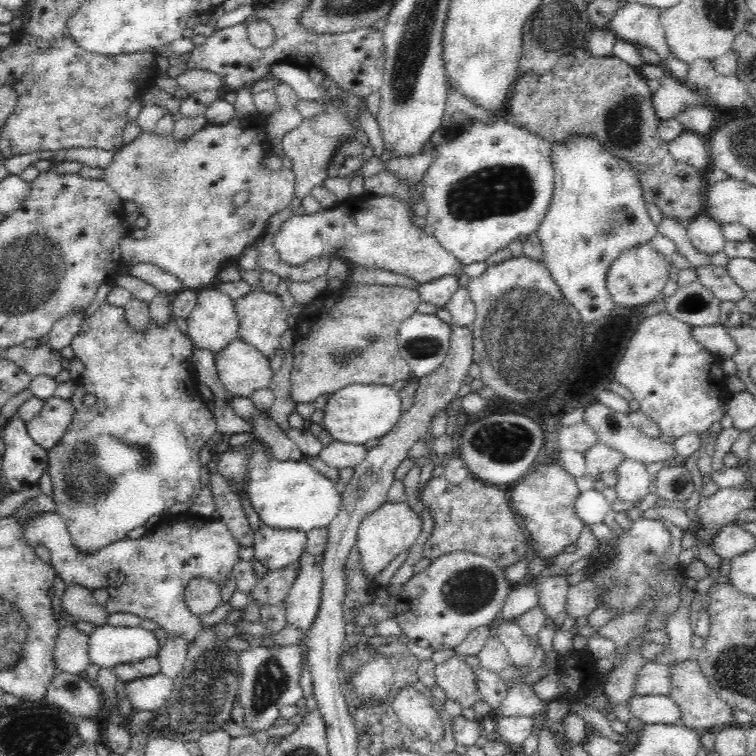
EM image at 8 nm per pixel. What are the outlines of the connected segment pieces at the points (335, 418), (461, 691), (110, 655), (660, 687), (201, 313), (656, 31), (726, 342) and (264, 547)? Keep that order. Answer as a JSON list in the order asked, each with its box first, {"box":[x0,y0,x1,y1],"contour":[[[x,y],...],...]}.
[{"box":[321,384,402,445],"contour":[[[350,384],[332,393],[323,411],[321,426],[334,440],[364,445],[368,440],[380,439],[394,429],[402,416],[402,404],[398,392],[391,386]]]},{"box":[435,655,479,708],"contour":[[[454,655],[435,666],[437,686],[444,690],[450,700],[455,700],[462,708],[472,707],[479,700],[476,673],[464,658]]]},{"box":[88,624,159,668],"contour":[[[104,624],[88,636],[88,660],[100,668],[135,663],[157,656],[159,650],[156,636],[141,626],[127,628]]]},{"box":[636,660,670,695],"contour":[[[659,660],[644,663],[636,676],[636,695],[668,695],[670,692],[670,667]]]},{"box":[185,286,240,354],"contour":[[[207,286],[198,290],[196,306],[185,318],[186,334],[197,349],[218,354],[231,341],[237,340],[240,328],[234,300],[227,294]]]},{"box":[608,2,670,66],"contour":[[[623,2],[614,18],[610,20],[608,28],[618,39],[656,50],[660,58],[659,64],[663,66],[670,52],[665,41],[665,30],[659,24],[661,14],[658,8]]]},{"box":[692,323,738,359],"contour":[[[718,323],[710,326],[694,326],[692,328],[694,339],[714,355],[723,359],[732,359],[738,353],[738,344],[726,332],[726,327]]]},{"box":[253,523,306,570],"contour":[[[262,523],[255,531],[253,559],[260,561],[268,570],[281,569],[299,560],[306,546],[306,532],[296,529],[279,529]]]}]

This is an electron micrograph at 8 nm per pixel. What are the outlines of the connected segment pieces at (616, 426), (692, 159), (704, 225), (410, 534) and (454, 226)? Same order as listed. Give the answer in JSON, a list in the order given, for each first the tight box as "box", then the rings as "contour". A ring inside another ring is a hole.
[{"box":[584,400,675,465],"contour":[[[599,400],[586,407],[584,420],[596,432],[598,442],[620,451],[625,458],[637,460],[648,465],[652,464],[652,462],[668,460],[675,456],[674,443],[664,442],[658,437],[648,437],[640,433],[630,423],[629,417],[626,414],[611,410],[608,406],[601,404]]]},{"box":[669,130,712,175],"contour":[[[685,130],[670,141],[669,154],[677,161],[693,166],[702,175],[712,166],[707,140],[701,135]]]},{"box":[683,214,726,256],"contour":[[[698,214],[696,218],[686,223],[683,231],[698,254],[708,256],[722,251],[725,246],[726,240],[720,228],[721,225],[708,215]]]},{"box":[356,502,422,578],"contour":[[[383,502],[374,512],[365,516],[357,530],[356,544],[360,552],[362,572],[374,578],[403,550],[409,549],[422,530],[422,517],[404,502]]]},{"box":[422,119,554,264],"contour":[[[504,119],[483,123],[474,120],[456,138],[434,147],[434,162],[422,176],[423,199],[428,212],[427,224],[434,227],[436,240],[461,264],[485,261],[490,254],[506,248],[512,240],[538,230],[553,195],[554,167],[552,144],[539,134],[516,127]]]}]

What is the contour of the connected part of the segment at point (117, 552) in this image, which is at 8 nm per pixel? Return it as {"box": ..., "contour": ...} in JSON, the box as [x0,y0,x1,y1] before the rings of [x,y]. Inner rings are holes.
{"box":[20,511,240,644],"contour":[[[189,511],[178,515],[163,515],[162,519],[149,528],[143,537],[132,539],[126,537],[100,548],[98,552],[88,556],[85,552],[80,552],[72,544],[68,527],[64,519],[56,512],[44,512],[26,524],[20,522],[24,537],[28,545],[34,548],[37,544],[44,545],[51,554],[50,564],[57,572],[57,576],[64,580],[66,585],[80,584],[89,589],[103,588],[110,595],[108,601],[103,604],[105,612],[108,615],[114,612],[130,612],[136,614],[142,619],[154,620],[158,627],[166,630],[168,635],[182,635],[186,643],[190,644],[195,636],[200,634],[203,623],[198,615],[192,614],[192,611],[184,603],[184,592],[189,580],[196,577],[202,577],[218,583],[220,590],[223,588],[226,580],[232,575],[234,565],[238,562],[238,550],[240,546],[237,540],[230,534],[229,529],[222,520],[216,521],[212,517],[198,516]],[[115,571],[120,574],[121,582],[114,587],[109,582],[108,573]]]}

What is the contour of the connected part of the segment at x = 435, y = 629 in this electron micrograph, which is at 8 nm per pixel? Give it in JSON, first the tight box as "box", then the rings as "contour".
{"box":[394,552,513,650],"contour":[[[448,552],[432,559],[423,572],[418,572],[406,582],[399,596],[400,604],[394,607],[396,621],[408,640],[415,642],[420,648],[430,650],[453,649],[464,641],[472,631],[482,626],[494,627],[499,620],[499,612],[508,598],[513,584],[506,580],[503,568],[493,560],[471,552]]]}

